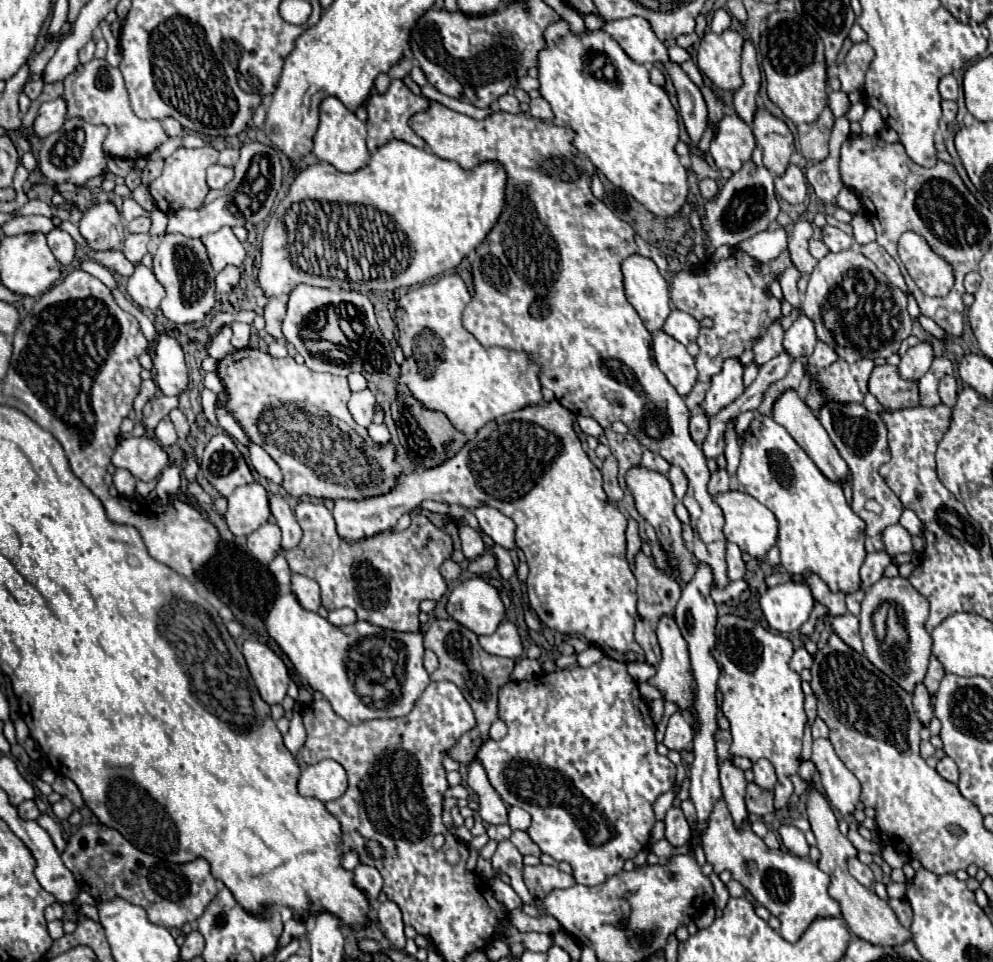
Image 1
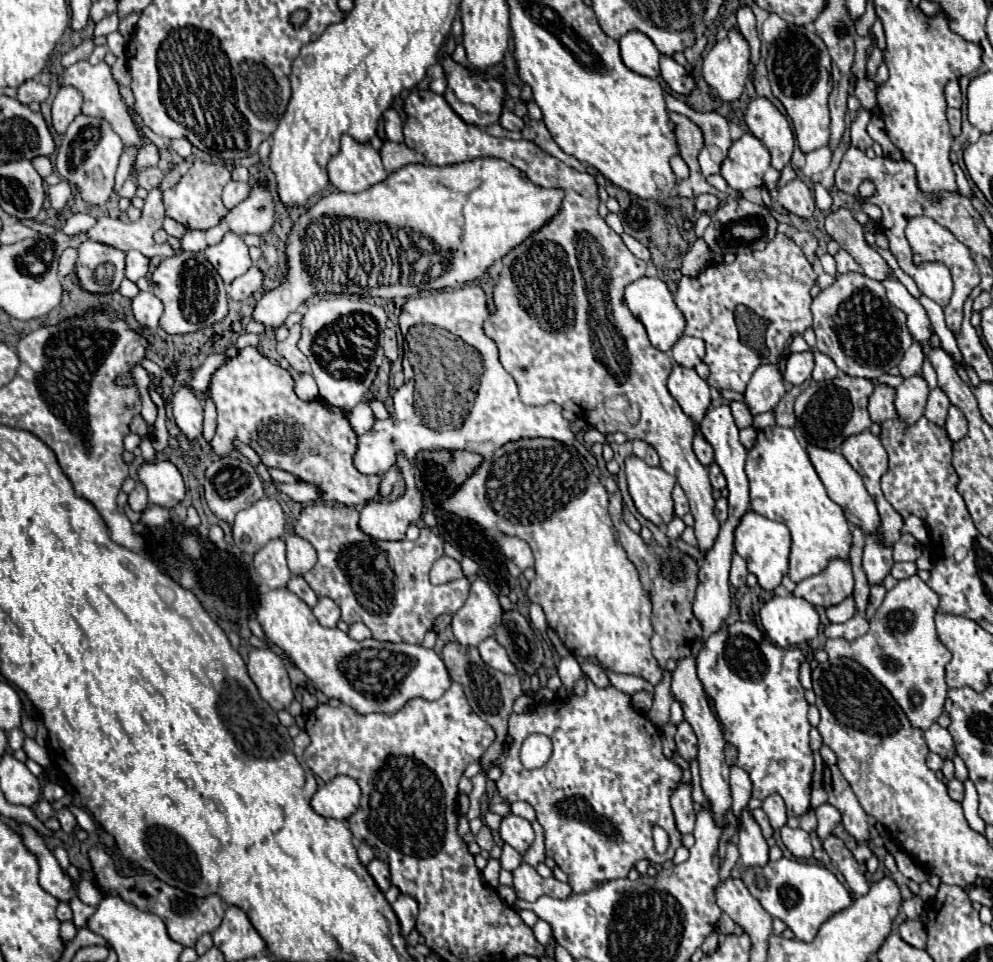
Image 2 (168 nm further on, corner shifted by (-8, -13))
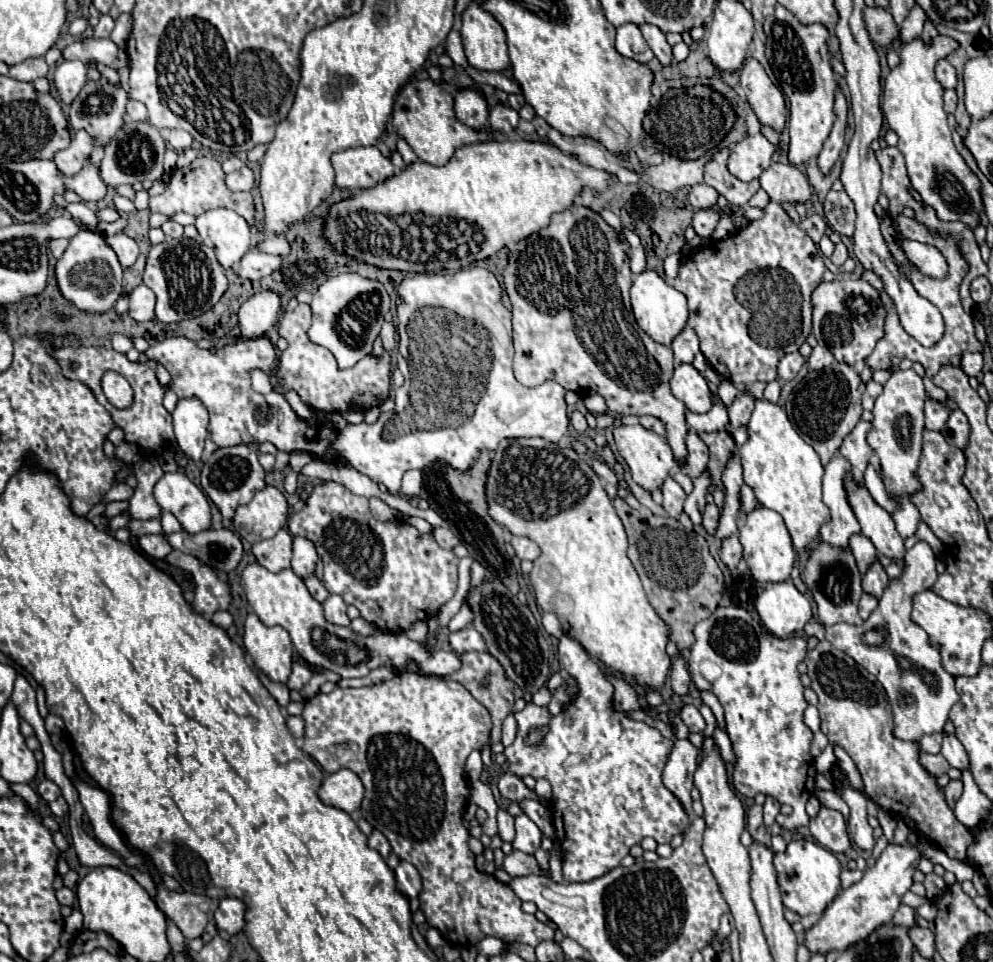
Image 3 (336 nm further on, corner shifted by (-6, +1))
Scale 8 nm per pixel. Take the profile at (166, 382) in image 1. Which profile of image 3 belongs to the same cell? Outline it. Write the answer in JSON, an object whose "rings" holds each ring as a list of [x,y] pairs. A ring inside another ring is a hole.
{"rings":[[[184,398],[178,400],[176,410],[172,412],[174,418],[174,432],[176,442],[180,450],[192,458],[200,460],[204,452],[204,440],[206,440],[206,428],[208,428],[208,412],[204,404],[198,398]]]}

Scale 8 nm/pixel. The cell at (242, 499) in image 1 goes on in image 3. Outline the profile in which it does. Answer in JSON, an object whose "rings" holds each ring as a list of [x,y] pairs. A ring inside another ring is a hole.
{"rings":[[[266,486],[254,500],[240,506],[234,516],[234,530],[250,544],[276,536],[288,522],[288,502],[276,486]]]}

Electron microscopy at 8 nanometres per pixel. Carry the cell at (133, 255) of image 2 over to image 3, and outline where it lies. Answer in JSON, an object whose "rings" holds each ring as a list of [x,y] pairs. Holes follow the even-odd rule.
{"rings":[[[118,232],[114,236],[106,236],[106,244],[110,244],[110,248],[114,248],[122,268],[130,268],[140,254],[138,244],[130,236],[126,236],[124,232]]]}

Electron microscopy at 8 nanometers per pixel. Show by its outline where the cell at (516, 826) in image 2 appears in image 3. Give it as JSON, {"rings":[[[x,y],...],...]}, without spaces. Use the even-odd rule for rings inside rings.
{"rings":[[[516,816],[516,836],[512,840],[512,848],[524,854],[534,854],[540,848],[542,832],[528,816]]]}

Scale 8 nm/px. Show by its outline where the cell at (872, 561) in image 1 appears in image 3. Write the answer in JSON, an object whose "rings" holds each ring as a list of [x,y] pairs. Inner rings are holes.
{"rings":[[[864,594],[862,598],[860,598],[860,604],[858,604],[858,610],[860,610],[860,618],[862,620],[866,620],[868,616],[870,616],[870,612],[874,612],[874,608],[878,606],[878,600],[876,598],[872,598],[872,596],[868,596],[868,594]]]}

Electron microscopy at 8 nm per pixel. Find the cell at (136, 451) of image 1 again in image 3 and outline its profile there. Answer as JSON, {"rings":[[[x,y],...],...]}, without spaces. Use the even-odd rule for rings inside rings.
{"rings":[[[164,474],[154,488],[154,496],[164,512],[170,512],[178,518],[184,532],[198,534],[210,528],[210,504],[204,492],[194,482],[190,482],[186,474]]]}

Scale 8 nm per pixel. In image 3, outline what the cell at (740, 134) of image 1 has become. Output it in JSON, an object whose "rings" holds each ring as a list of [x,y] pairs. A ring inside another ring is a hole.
{"rings":[[[764,134],[748,136],[730,154],[728,170],[744,180],[750,182],[754,178],[760,178],[760,174],[770,166],[772,156],[776,152],[776,146],[764,138]]]}

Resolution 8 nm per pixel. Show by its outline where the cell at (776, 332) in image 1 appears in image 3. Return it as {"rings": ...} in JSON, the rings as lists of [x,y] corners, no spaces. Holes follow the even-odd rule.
{"rings":[[[738,394],[738,398],[732,402],[732,406],[728,406],[728,426],[730,426],[730,430],[746,426],[752,410],[754,410],[754,398],[748,396],[748,394]]]}

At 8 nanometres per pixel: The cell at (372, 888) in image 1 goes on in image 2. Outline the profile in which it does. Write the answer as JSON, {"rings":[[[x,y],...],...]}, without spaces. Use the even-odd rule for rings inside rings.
{"rings":[[[372,860],[366,868],[368,868],[370,876],[374,878],[374,882],[378,884],[378,888],[380,888],[382,892],[386,892],[386,890],[390,888],[390,872],[388,872],[386,864],[380,862],[380,860]]]}

